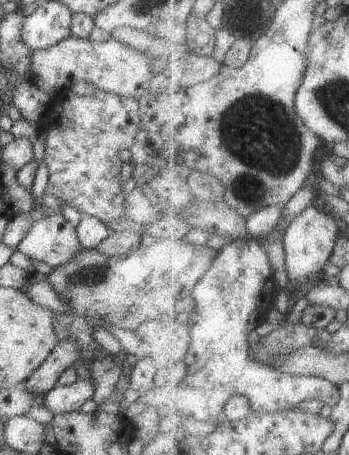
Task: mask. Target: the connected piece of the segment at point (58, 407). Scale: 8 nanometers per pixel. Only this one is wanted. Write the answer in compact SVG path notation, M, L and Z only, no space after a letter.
M76 380L74 383L61 386L55 385L44 393L41 405L50 409L54 415L64 411L76 412L93 396L94 386L89 380Z

